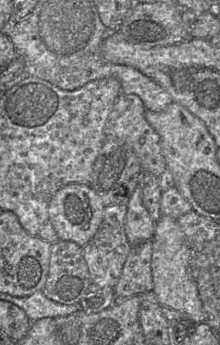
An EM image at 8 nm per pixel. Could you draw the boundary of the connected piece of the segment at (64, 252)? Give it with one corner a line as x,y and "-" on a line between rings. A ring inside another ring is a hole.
59,240
52,244
49,272
42,293
50,300
60,304
79,304
86,295
91,283
83,248
72,241

